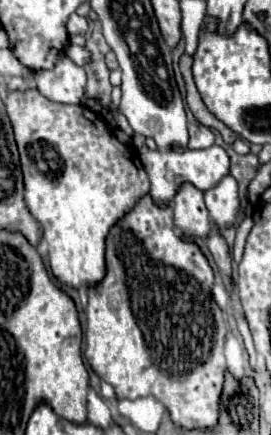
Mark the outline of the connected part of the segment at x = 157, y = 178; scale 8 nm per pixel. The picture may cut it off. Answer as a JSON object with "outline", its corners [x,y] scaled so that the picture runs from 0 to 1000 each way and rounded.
{"outline":[[[786,331],[756,345],[683,345],[683,349],[646,349],[646,345],[550,345],[542,336],[528,336],[513,345],[513,363],[528,372],[535,395],[550,400],[557,414],[557,441],[550,451],[565,455],[572,474],[631,474],[638,464],[638,446],[653,446],[653,437],[697,418],[712,428],[727,428],[727,437],[771,437],[786,428],[801,428],[801,418],[815,418],[815,409],[830,409],[830,400],[845,400],[845,359],[838,349]]]}

